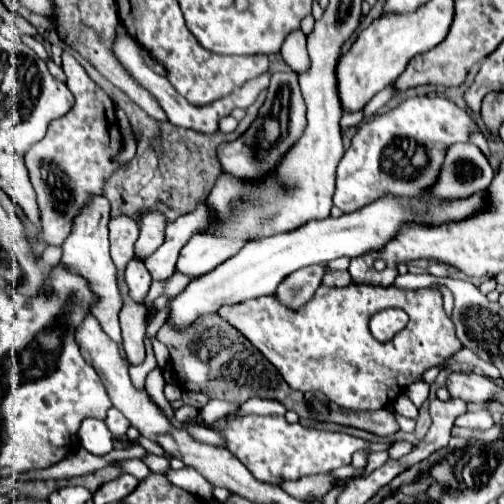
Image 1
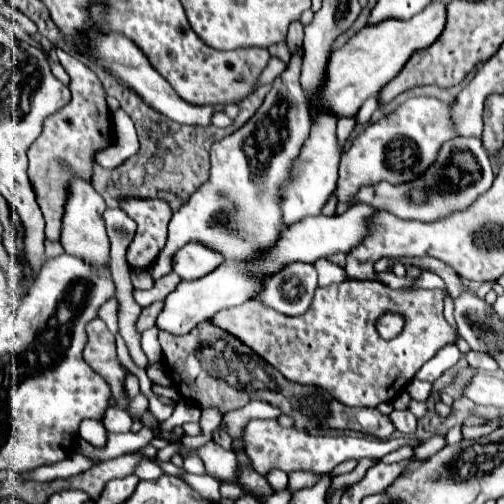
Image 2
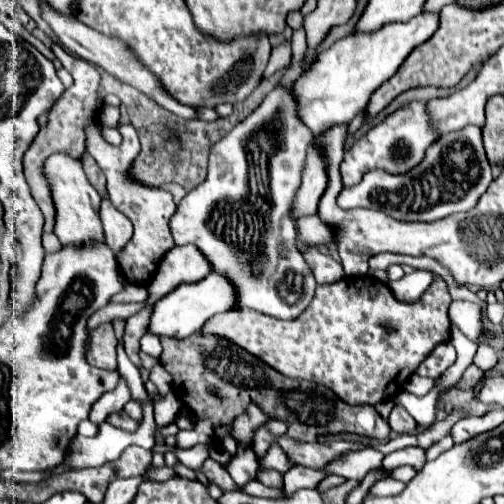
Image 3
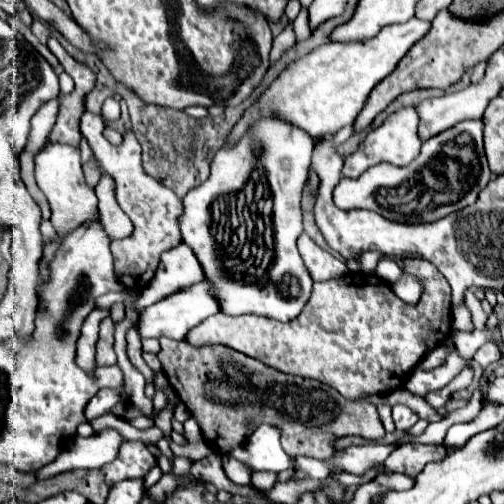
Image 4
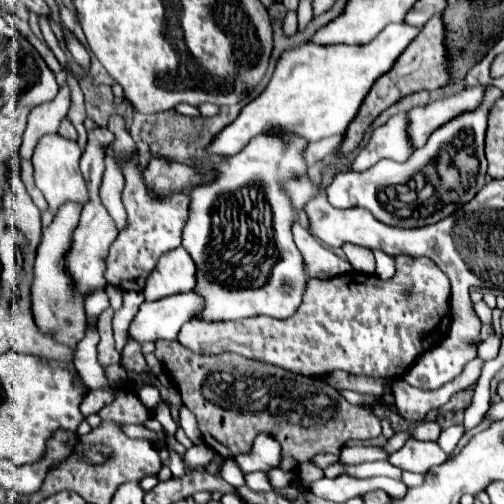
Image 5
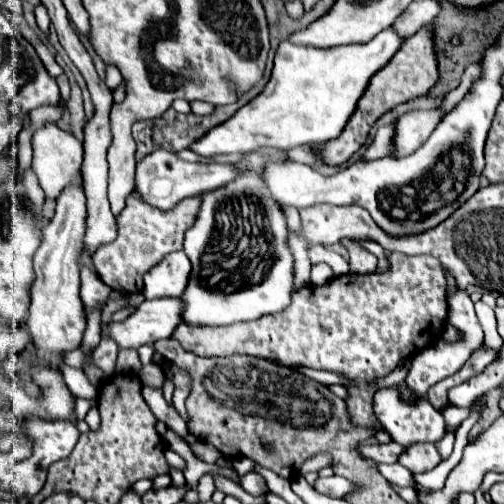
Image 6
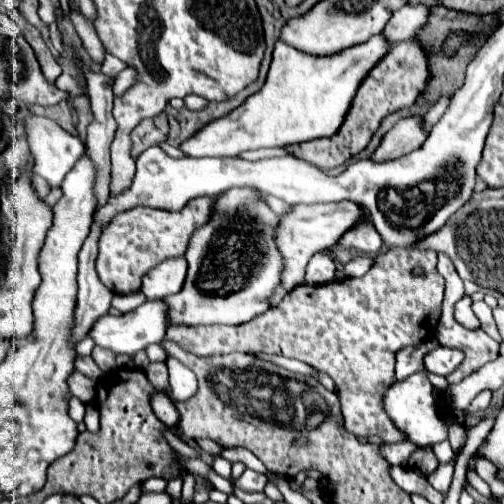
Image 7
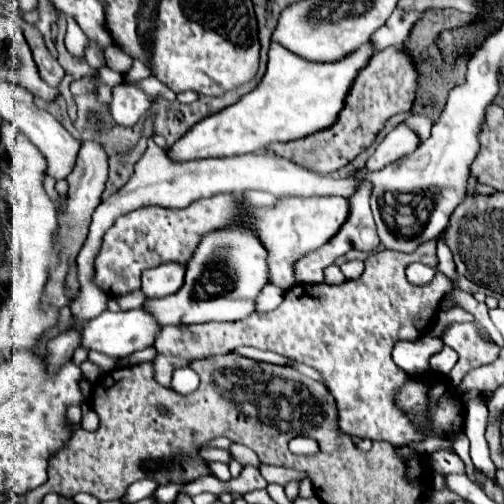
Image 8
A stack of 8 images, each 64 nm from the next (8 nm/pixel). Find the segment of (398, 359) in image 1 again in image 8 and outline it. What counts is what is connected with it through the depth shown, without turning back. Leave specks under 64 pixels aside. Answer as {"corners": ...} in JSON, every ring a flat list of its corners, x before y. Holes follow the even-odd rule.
{"corners":[[424,242,412,254,392,250,372,252,364,262,364,274,338,286,294,284,284,292,282,304,266,314,254,312,236,322,162,326,154,342,156,380,162,386,170,386,174,370,188,366,196,358,228,354,236,346,254,346,318,370,324,378,324,386,336,400,338,426,350,436,388,440,396,446,428,438,452,440,464,432,464,402,458,388,452,388,446,376,442,380,442,374,436,374,428,382,428,430,420,430,396,404,396,396,410,380,410,374,394,364,390,352,398,340,420,338,432,326,444,294,454,288,454,282,440,270,436,270,432,282,426,286,408,284,404,270,412,262,422,262,436,270,436,242]]}

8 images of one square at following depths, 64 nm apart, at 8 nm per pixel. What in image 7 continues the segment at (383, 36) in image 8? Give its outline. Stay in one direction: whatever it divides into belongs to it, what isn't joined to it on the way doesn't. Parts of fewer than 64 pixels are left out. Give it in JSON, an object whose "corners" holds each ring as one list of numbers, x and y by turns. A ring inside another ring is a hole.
{"corners":[[402,6,402,8,398,8,382,30,386,42,394,44,394,42,410,40,426,24,428,12,430,12,430,8,424,8,424,6]]}

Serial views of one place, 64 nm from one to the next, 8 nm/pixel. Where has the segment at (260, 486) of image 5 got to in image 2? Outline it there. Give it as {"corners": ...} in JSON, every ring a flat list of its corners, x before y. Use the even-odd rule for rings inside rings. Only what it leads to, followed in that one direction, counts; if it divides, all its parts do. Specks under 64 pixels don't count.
{"corners":[[270,470,266,476,266,482,274,488,274,490,284,490,286,488,286,484,288,484,288,478,286,478,286,472,282,472,282,470]]}

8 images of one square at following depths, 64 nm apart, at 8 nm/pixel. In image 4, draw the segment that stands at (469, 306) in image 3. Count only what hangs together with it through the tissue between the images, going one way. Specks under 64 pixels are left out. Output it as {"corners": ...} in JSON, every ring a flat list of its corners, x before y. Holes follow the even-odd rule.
{"corners":[[454,306,454,328,456,330,464,330,464,332,472,332,472,320,470,320,470,310,466,306]]}

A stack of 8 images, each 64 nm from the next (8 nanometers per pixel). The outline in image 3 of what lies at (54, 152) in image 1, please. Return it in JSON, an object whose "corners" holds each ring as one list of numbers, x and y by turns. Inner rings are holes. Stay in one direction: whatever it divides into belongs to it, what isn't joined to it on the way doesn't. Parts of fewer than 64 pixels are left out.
{"corners":[[52,44,52,52,54,56,62,62,62,66,72,74,74,84,60,96,60,100,54,104,54,108,50,110,50,120,46,124,46,128,42,128,38,132,38,136,34,138,34,142,30,144,30,148,24,154,24,176,26,182,30,186,32,198,36,200,36,204,40,206,42,214,44,214,44,230,50,232,52,224,54,224,54,208,52,208,52,200,48,196,48,186,44,184,44,180,40,178,40,162,50,156,50,152,68,152,70,156,82,156,86,150,86,134,84,134,84,126,98,116,98,106,96,106,96,92,98,92,98,82,100,82,100,74,96,72,96,68,92,64,88,64,86,60,68,54,60,44]]}

